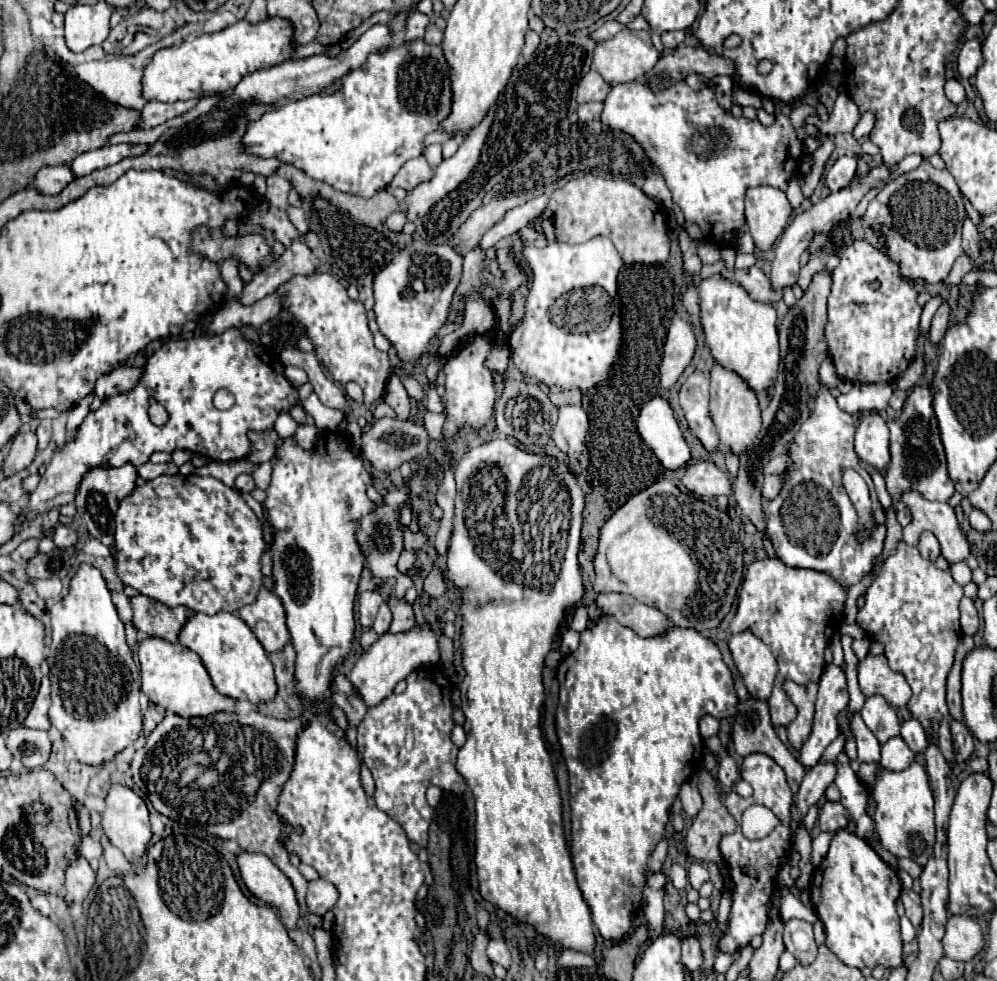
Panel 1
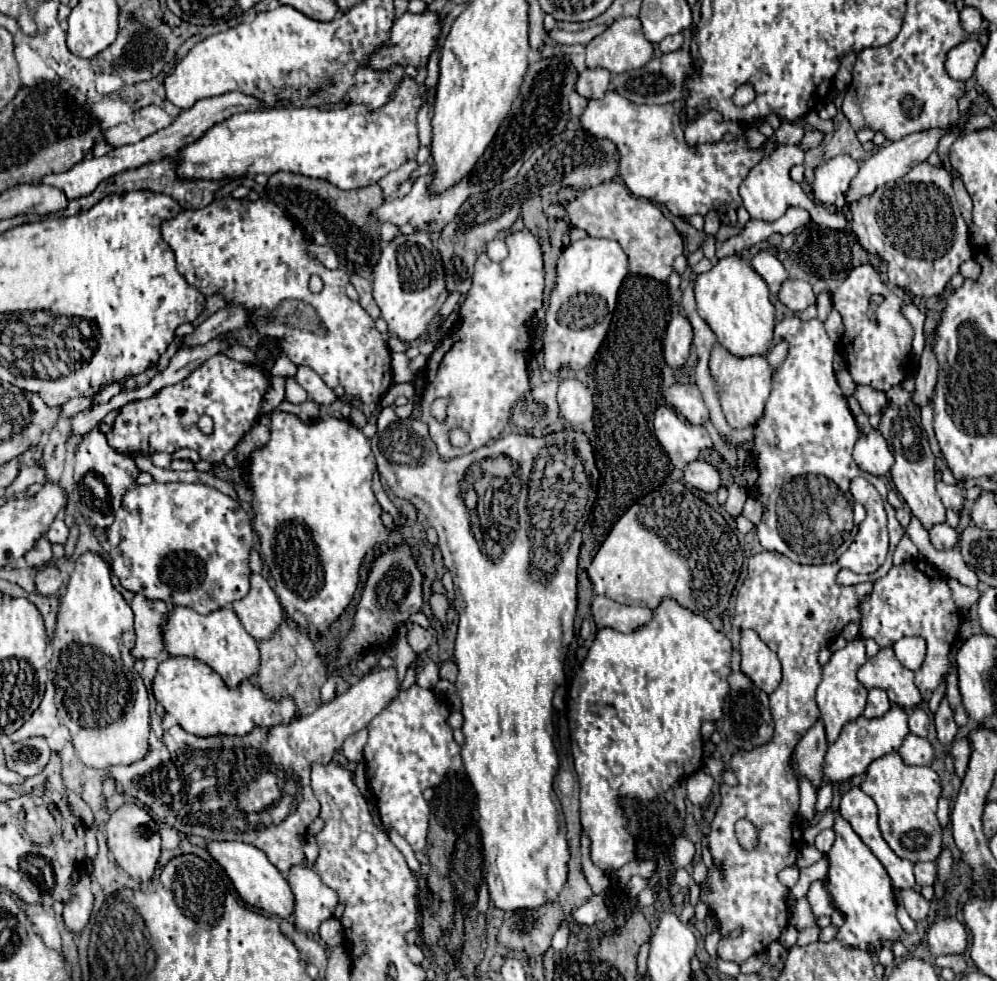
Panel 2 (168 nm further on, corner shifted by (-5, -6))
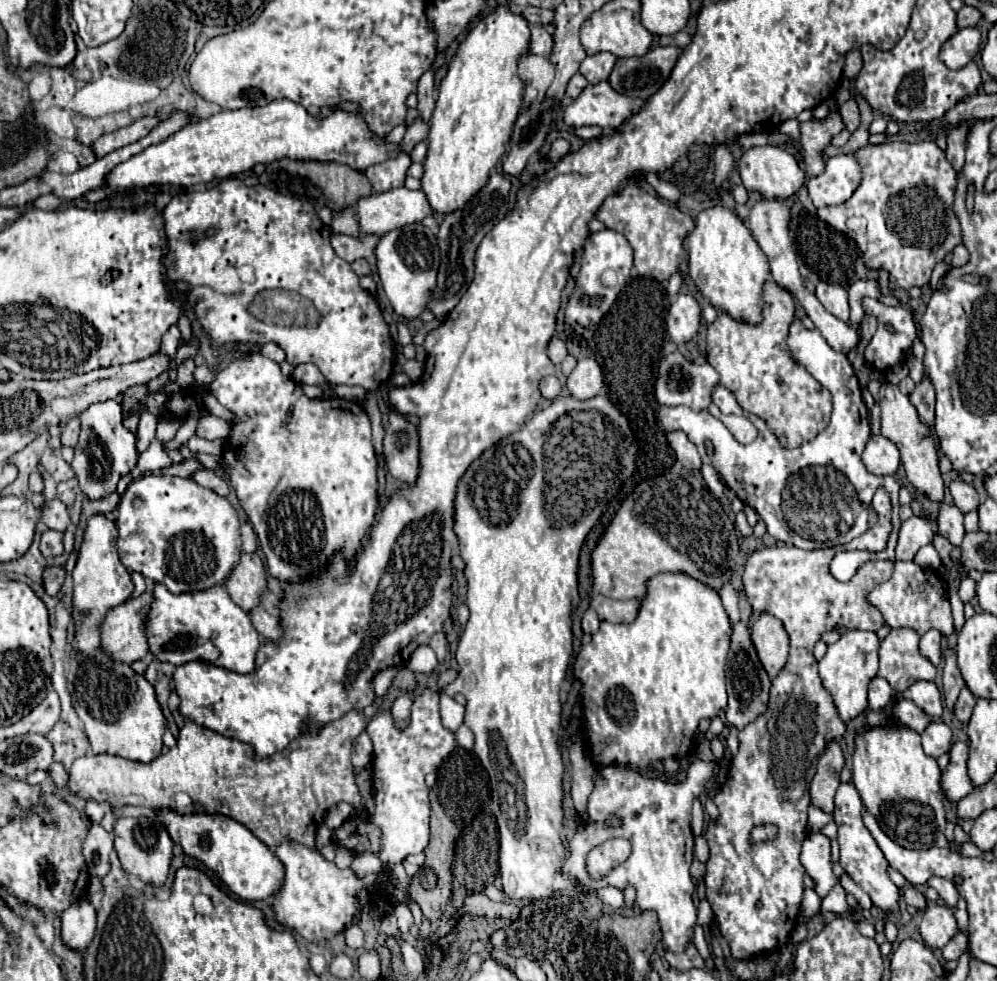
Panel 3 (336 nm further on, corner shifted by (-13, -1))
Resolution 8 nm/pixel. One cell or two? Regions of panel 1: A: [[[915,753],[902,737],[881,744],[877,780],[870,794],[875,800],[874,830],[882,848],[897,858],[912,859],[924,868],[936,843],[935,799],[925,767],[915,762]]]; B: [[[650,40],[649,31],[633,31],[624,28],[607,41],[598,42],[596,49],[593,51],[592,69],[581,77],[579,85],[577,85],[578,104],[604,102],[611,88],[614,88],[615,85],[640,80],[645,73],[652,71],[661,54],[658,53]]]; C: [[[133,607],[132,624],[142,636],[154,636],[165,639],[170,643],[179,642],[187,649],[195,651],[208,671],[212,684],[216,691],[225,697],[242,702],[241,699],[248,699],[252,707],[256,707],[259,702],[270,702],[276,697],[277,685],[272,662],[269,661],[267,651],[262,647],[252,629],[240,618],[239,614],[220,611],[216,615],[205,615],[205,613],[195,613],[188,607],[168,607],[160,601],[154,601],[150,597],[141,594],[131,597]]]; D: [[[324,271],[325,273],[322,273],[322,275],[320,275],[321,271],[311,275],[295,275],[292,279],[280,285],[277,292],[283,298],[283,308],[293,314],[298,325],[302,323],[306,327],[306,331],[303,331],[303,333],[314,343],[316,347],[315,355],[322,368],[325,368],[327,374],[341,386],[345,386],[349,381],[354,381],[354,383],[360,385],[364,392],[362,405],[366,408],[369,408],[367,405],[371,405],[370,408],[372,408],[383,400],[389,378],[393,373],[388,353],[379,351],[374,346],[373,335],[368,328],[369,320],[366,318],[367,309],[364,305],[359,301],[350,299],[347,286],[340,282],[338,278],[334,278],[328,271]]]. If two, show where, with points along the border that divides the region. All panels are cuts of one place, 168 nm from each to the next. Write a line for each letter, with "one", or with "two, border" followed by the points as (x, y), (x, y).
A: two, border (915, 762), (897, 771), (879, 766)
B: two, border (592, 69), (602, 77), (611, 87)
C: two, border (194, 612), (179, 631), (177, 637), (179, 641)
D: one

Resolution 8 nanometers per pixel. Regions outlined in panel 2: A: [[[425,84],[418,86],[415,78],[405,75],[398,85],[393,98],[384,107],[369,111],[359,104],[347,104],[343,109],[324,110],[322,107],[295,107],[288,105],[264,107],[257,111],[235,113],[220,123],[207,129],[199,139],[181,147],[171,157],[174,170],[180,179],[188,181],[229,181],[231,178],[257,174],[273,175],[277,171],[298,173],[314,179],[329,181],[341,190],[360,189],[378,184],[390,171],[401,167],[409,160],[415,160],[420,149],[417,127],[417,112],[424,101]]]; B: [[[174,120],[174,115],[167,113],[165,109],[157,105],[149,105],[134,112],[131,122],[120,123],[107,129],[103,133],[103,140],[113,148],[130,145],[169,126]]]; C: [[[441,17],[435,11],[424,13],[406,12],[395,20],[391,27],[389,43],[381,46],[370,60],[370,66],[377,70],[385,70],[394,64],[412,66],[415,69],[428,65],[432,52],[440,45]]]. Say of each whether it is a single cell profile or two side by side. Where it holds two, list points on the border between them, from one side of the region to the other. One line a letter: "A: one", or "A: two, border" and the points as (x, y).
A: one
B: one
C: one

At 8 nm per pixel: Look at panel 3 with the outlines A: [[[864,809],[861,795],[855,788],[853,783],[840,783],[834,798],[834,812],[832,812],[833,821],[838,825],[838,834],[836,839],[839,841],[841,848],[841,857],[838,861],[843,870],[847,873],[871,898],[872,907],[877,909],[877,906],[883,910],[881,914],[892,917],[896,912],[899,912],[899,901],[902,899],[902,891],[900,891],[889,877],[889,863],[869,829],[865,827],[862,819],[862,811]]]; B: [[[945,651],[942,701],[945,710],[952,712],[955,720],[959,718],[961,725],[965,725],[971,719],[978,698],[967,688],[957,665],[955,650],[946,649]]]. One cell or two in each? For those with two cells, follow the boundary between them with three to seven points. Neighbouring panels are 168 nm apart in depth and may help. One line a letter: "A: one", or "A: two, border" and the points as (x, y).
A: one
B: two, border (966, 685), (958, 693), (953, 713)

